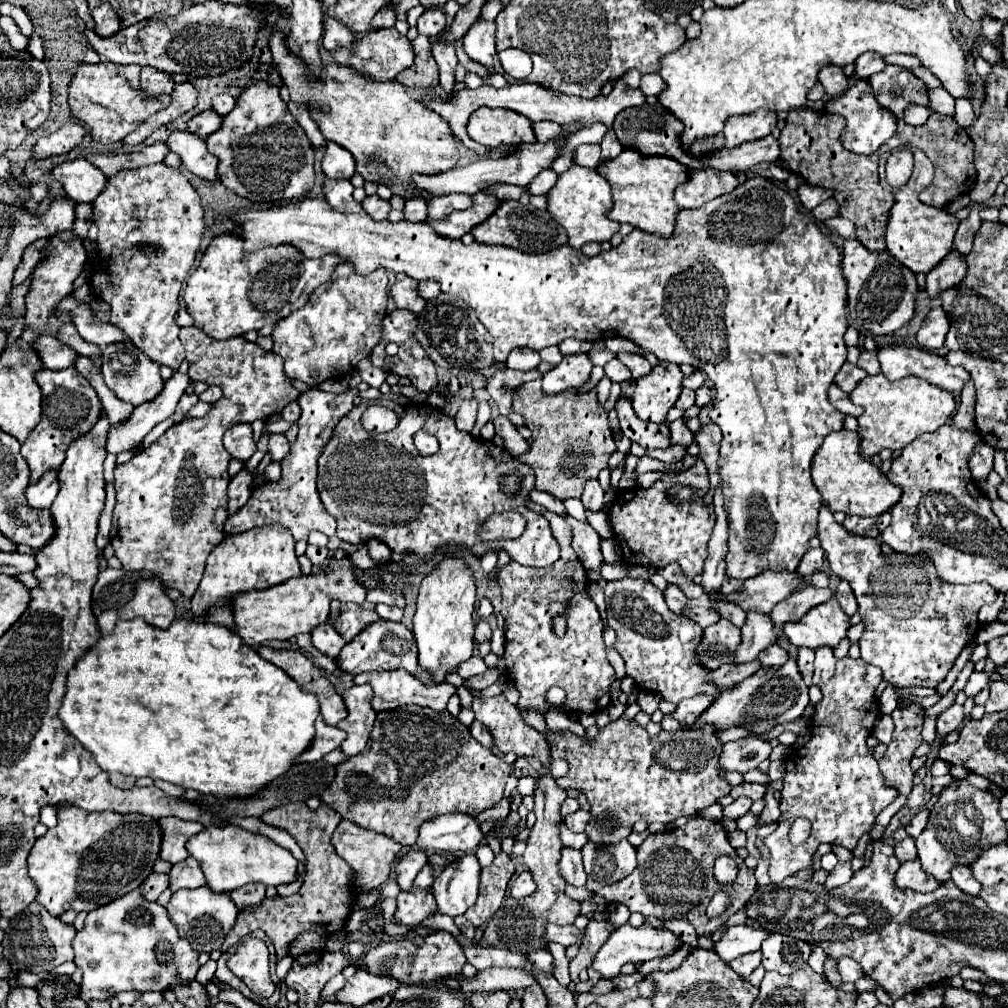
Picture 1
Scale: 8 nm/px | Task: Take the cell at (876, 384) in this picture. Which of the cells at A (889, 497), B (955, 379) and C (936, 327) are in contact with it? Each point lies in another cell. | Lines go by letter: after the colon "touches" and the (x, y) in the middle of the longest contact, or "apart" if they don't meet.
A: touches (860, 448)
B: touches (918, 378)
C: apart

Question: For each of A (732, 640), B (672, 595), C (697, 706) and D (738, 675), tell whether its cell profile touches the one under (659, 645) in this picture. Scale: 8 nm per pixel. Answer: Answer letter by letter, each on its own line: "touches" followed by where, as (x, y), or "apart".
A: touches (697, 656)
B: touches (670, 607)
C: touches (695, 695)
D: touches (714, 681)

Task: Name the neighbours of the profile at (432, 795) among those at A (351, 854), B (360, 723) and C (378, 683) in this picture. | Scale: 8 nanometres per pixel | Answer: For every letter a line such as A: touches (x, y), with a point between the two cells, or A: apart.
A: touches (375, 831)
B: touches (361, 750)
C: touches (413, 703)

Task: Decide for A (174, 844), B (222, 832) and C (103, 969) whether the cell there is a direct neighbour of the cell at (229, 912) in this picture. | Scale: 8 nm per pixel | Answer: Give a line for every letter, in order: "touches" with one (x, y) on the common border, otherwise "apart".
A: apart
B: touches (216, 892)
C: touches (178, 933)

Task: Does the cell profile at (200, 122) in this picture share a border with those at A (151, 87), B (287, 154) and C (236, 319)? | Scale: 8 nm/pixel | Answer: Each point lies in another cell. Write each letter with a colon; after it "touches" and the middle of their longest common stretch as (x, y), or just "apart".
A: apart
B: touches (216, 129)
C: apart

